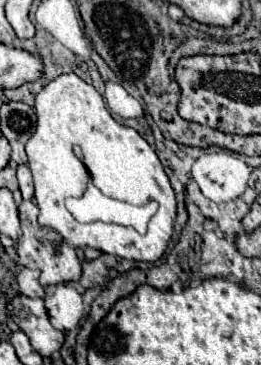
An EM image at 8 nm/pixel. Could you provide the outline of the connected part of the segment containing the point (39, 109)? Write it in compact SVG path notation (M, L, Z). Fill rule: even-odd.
M64 73L60 77L56 77L54 81L50 81L46 87L42 87L42 91L36 95L36 115L38 115L38 123L36 123L36 131L34 135L28 139L26 143L26 153L28 153L28 167L34 175L34 187L36 187L36 203L40 207L40 215L38 215L38 223L44 227L50 227L54 231L58 231L72 247L84 247L90 245L98 251L104 253L112 253L116 257L122 259L132 259L132 261L146 261L146 263L154 263L158 261L166 247L168 241L172 237L172 223L176 219L176 199L174 199L174 191L172 185L164 173L164 167L158 159L158 155L154 153L154 149L138 135L138 131L134 131L132 127L124 127L120 123L116 123L112 119L112 115L108 113L102 95L88 85L86 81L82 81L78 75L74 73ZM136 143L138 143L138 197L142 197L144 201L158 201L158 211L152 217L152 221L148 223L148 231L146 235L138 235L132 233L132 229L124 229L120 225L100 225L100 223L78 223L70 211L64 205L64 199L68 195L76 195L74 189L84 189L88 175L92 185L96 185L102 193L108 193L108 197L124 197L124 201L138 201L136 197ZM72 147L80 147L82 151L82 163L86 165L88 173L84 173L84 165L80 165L80 159L74 155Z

